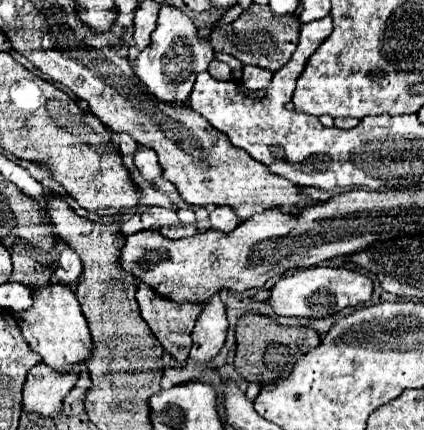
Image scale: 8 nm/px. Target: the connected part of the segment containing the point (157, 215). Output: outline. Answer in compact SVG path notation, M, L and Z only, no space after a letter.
M151 206L141 214L141 222L143 228L149 230L151 226L169 226L169 224L179 224L177 212L171 208L159 208L159 206Z

